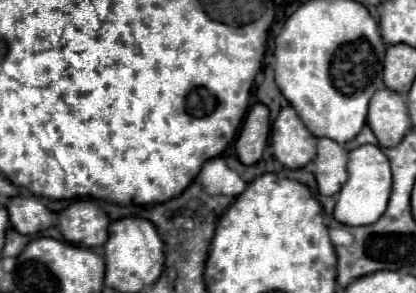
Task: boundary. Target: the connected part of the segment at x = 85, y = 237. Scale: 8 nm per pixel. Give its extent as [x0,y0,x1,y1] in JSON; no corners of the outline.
[59,199,109,247]

